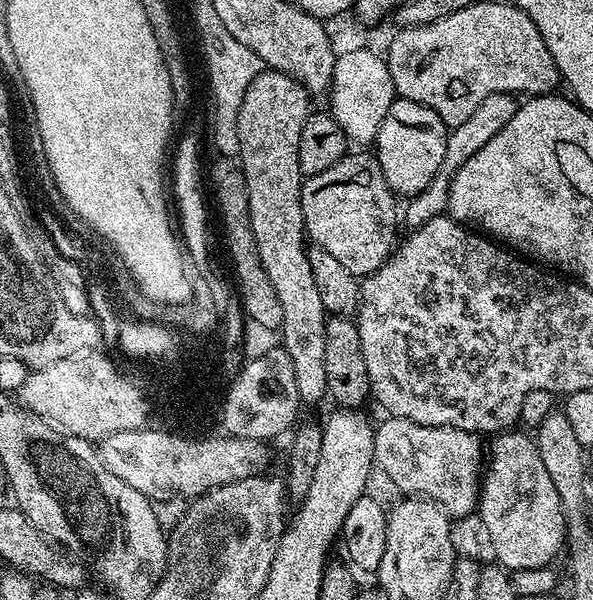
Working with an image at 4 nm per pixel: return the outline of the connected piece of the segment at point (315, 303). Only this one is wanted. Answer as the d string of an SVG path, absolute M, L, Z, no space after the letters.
M264 69L257 74L252 83L244 88L244 98L240 100L240 110L236 112L236 142L238 144L238 163L242 168L242 174L246 185L248 186L248 204L250 205L250 221L254 229L254 241L258 245L258 253L262 261L263 268L266 269L266 275L270 277L270 283L274 285L274 293L278 293L278 305L282 305L282 336L284 335L283 350L288 356L288 360L292 363L294 369L294 381L298 385L298 393L300 394L301 404L320 403L326 399L328 395L328 381L326 379L326 312L322 305L322 296L318 293L318 285L314 282L314 269L310 269L310 261L308 260L308 251L306 244L306 232L304 229L304 218L302 217L302 201L300 200L300 188L302 186L302 176L300 166L298 165L298 143L300 134L302 133L302 125L306 125L310 114L308 108L309 92L297 79L291 79L288 75L283 75L280 71Z

